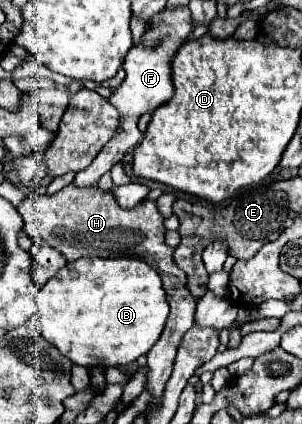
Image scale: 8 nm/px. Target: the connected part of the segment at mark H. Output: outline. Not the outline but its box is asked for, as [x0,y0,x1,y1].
[17,184,195,408]

